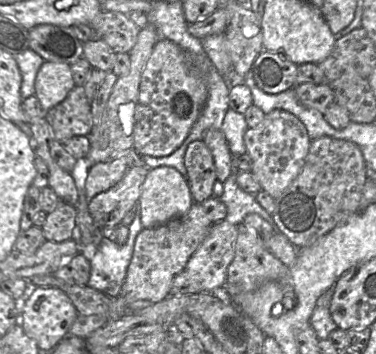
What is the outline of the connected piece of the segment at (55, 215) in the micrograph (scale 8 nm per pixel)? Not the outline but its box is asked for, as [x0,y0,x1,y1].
[41,200,77,242]

